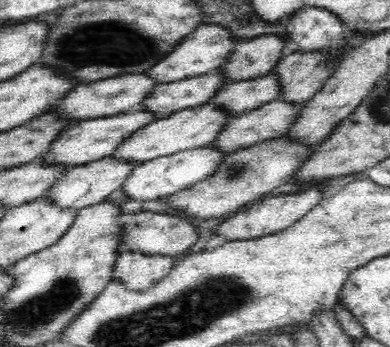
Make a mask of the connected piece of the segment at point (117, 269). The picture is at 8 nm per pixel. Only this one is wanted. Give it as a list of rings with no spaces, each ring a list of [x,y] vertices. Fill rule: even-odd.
[[[138,252],[118,254],[112,269],[113,282],[120,282],[128,291],[148,291],[173,271],[177,257],[148,256]]]

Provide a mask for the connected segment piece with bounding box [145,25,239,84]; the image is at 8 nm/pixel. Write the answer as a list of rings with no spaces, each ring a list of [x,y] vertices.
[[[200,25],[183,39],[164,60],[158,61],[145,72],[155,82],[159,84],[176,82],[216,71],[232,56],[239,41],[231,34],[229,28],[220,25]]]

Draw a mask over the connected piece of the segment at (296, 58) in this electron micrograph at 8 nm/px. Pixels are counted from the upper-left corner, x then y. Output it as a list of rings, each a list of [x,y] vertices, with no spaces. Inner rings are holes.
[[[294,52],[278,61],[271,75],[279,81],[280,102],[306,104],[333,75],[323,60],[322,55]]]

